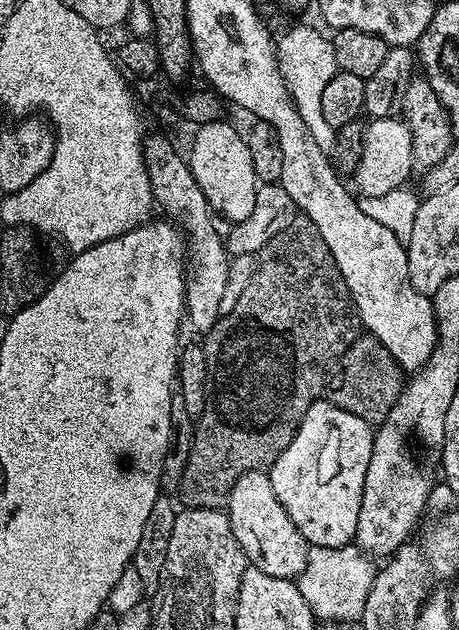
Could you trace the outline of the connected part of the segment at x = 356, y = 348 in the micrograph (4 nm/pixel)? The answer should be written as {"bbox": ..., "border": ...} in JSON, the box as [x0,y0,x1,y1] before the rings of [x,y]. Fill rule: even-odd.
{"bbox":[330,335,404,423],"border":[[[362,335],[353,343],[351,352],[340,361],[338,369],[335,369],[330,393],[335,405],[355,410],[366,421],[382,423],[387,420],[393,403],[397,403],[403,393],[404,384],[404,370],[400,369],[393,355],[389,355],[389,351],[376,337]]]}

